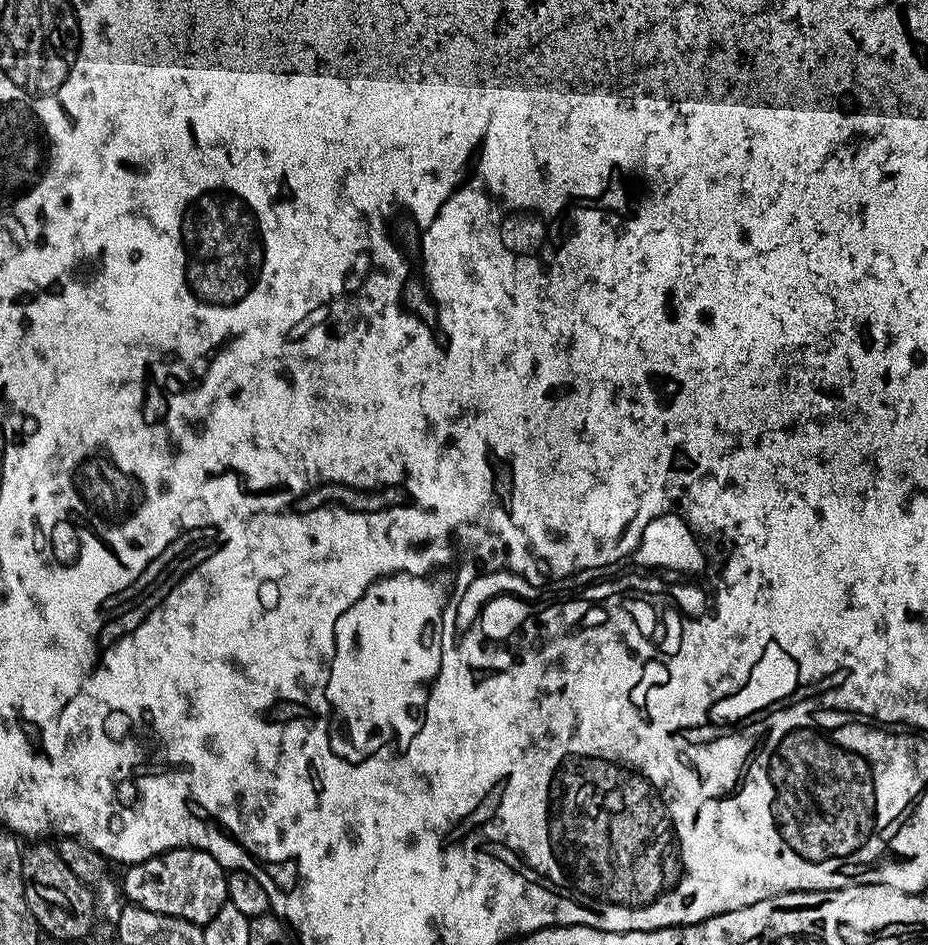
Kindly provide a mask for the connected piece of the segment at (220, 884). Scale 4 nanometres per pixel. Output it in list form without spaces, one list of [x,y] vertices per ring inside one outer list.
[[[173,848],[161,856],[152,856],[137,864],[129,864],[123,869],[124,884],[122,896],[129,905],[144,908],[148,912],[157,912],[163,916],[176,916],[180,920],[189,920],[191,924],[201,926],[208,924],[218,914],[223,904],[228,903],[228,877],[226,869],[219,864],[208,852],[198,848]]]

